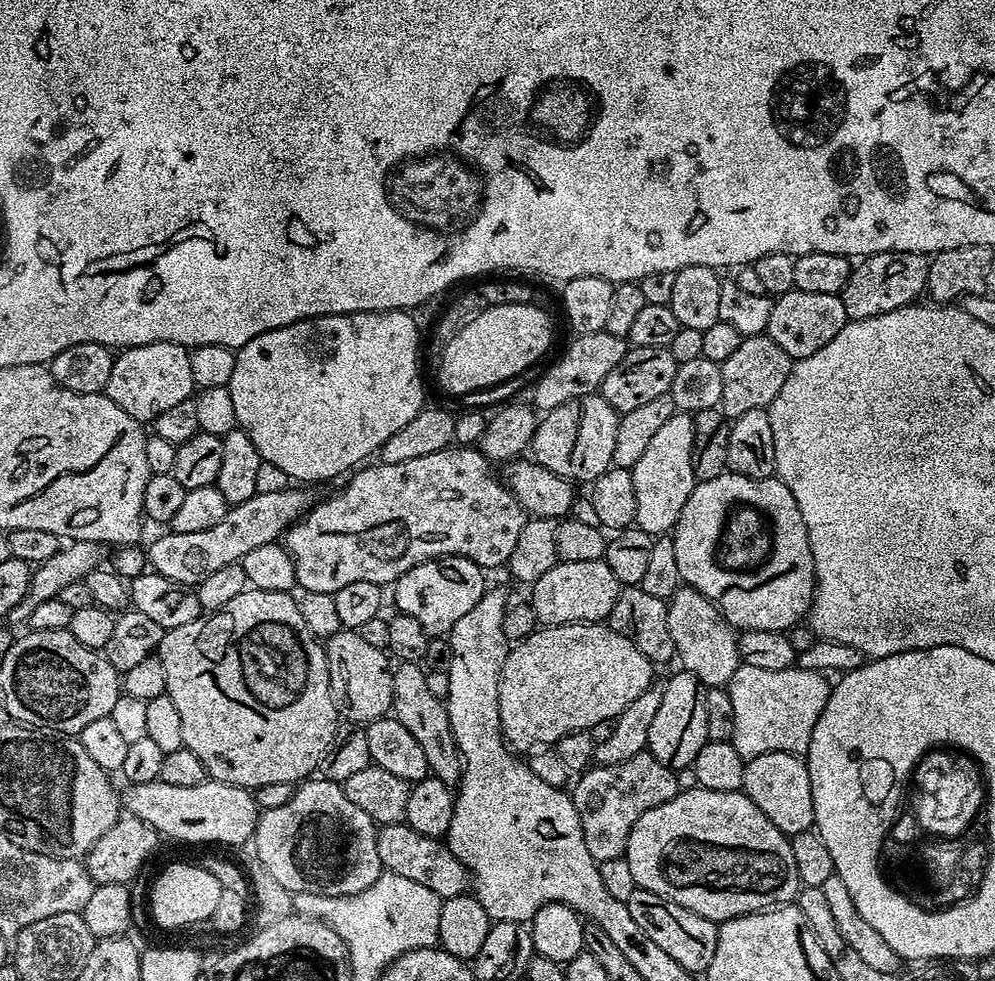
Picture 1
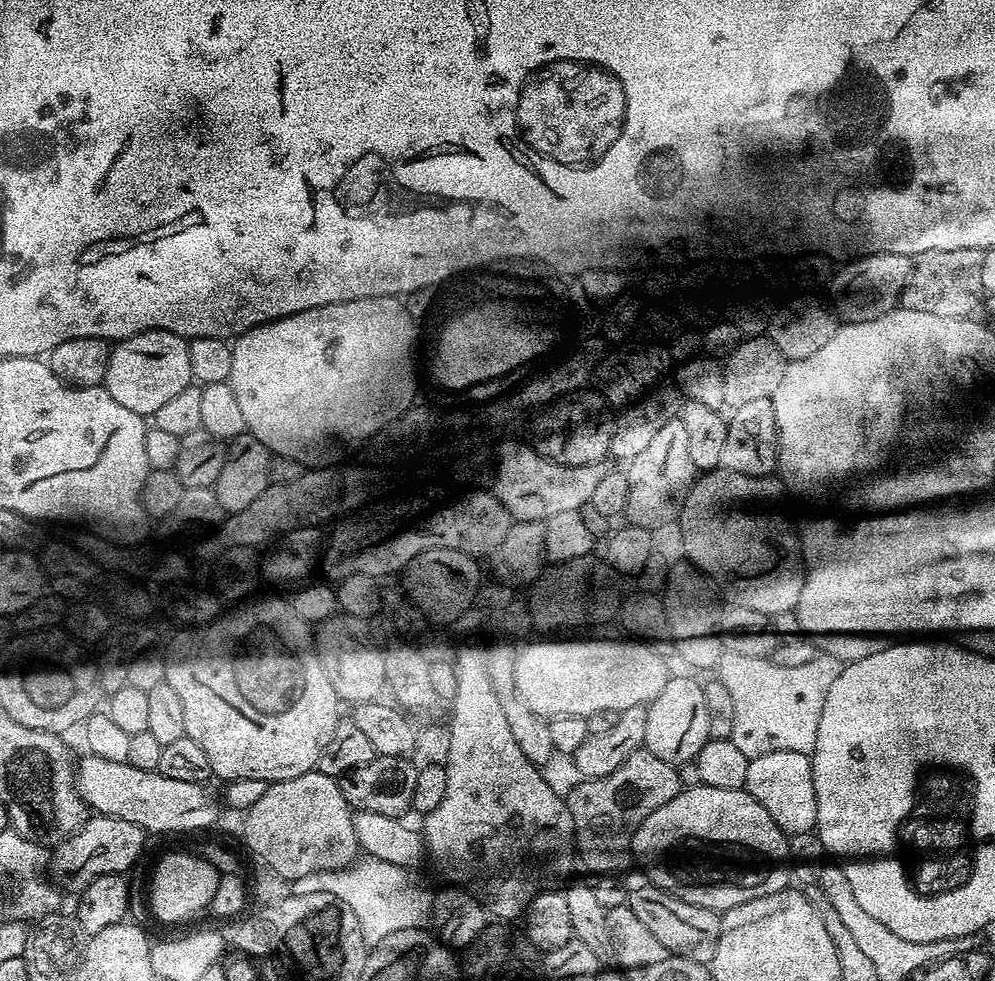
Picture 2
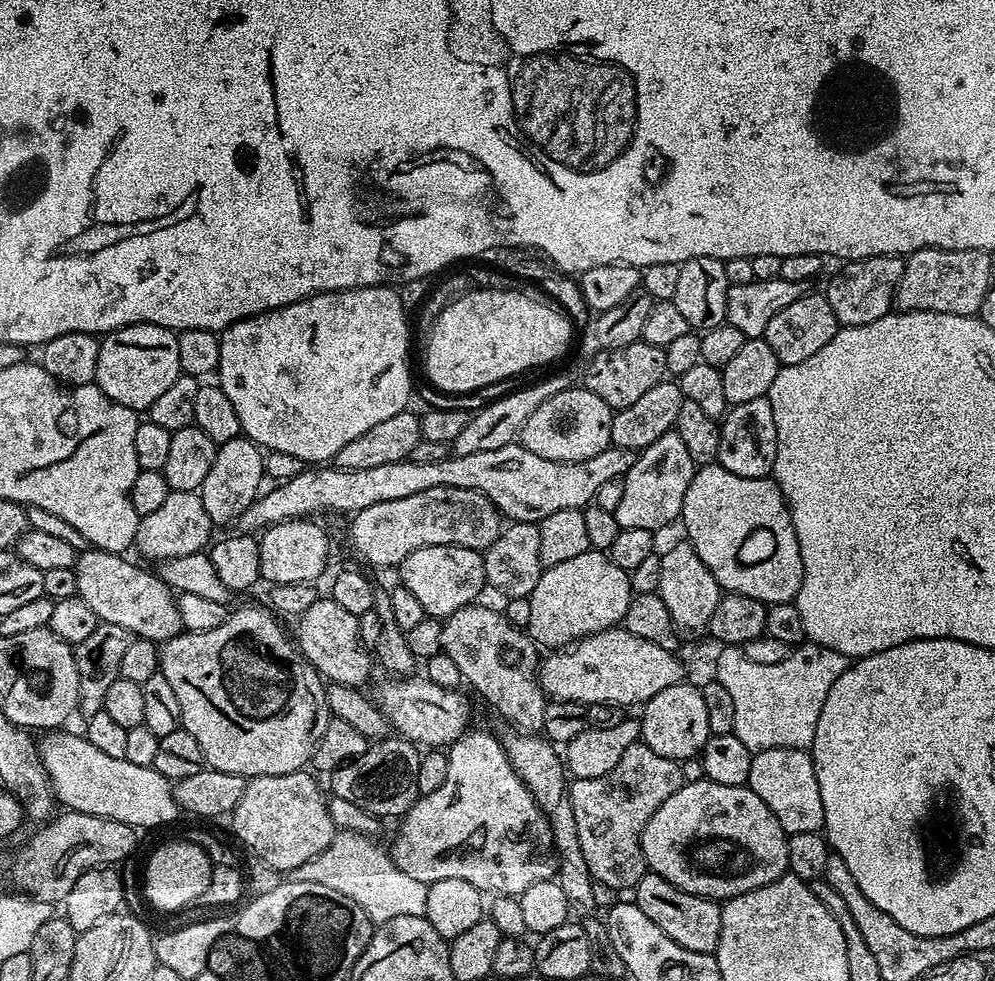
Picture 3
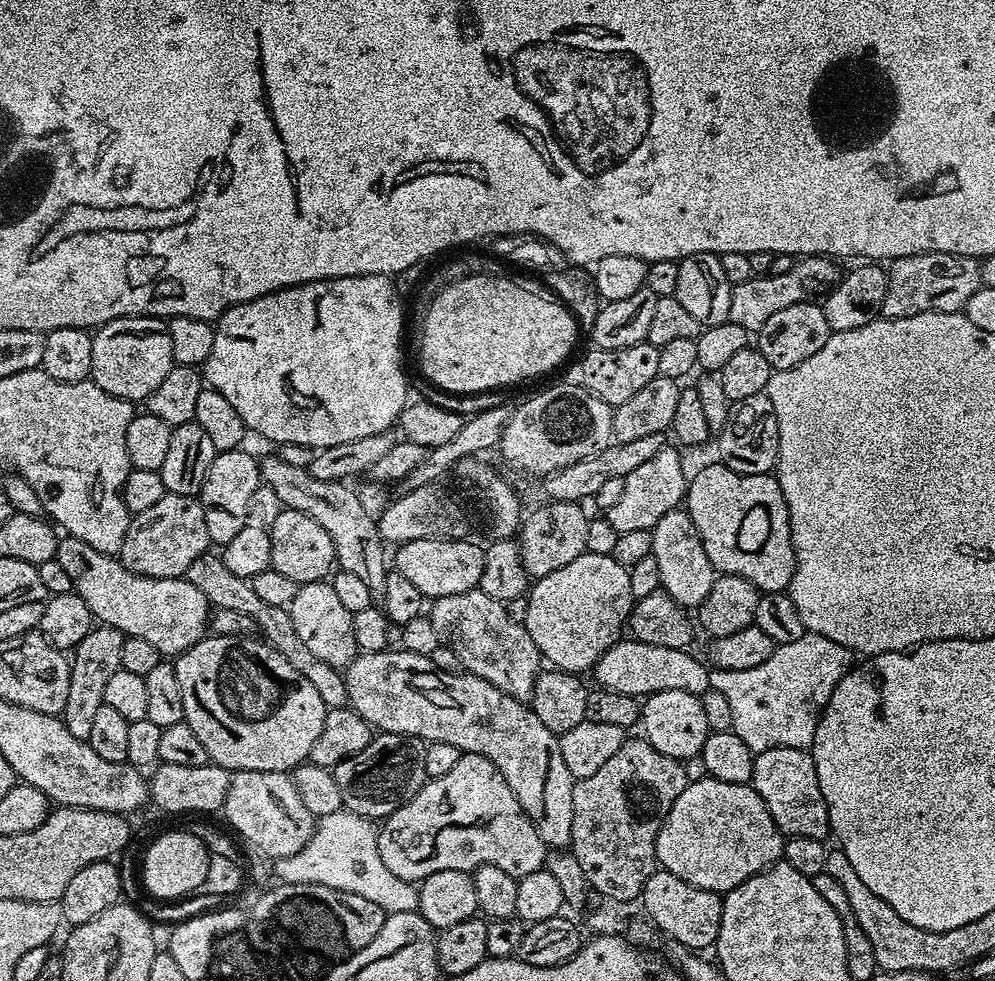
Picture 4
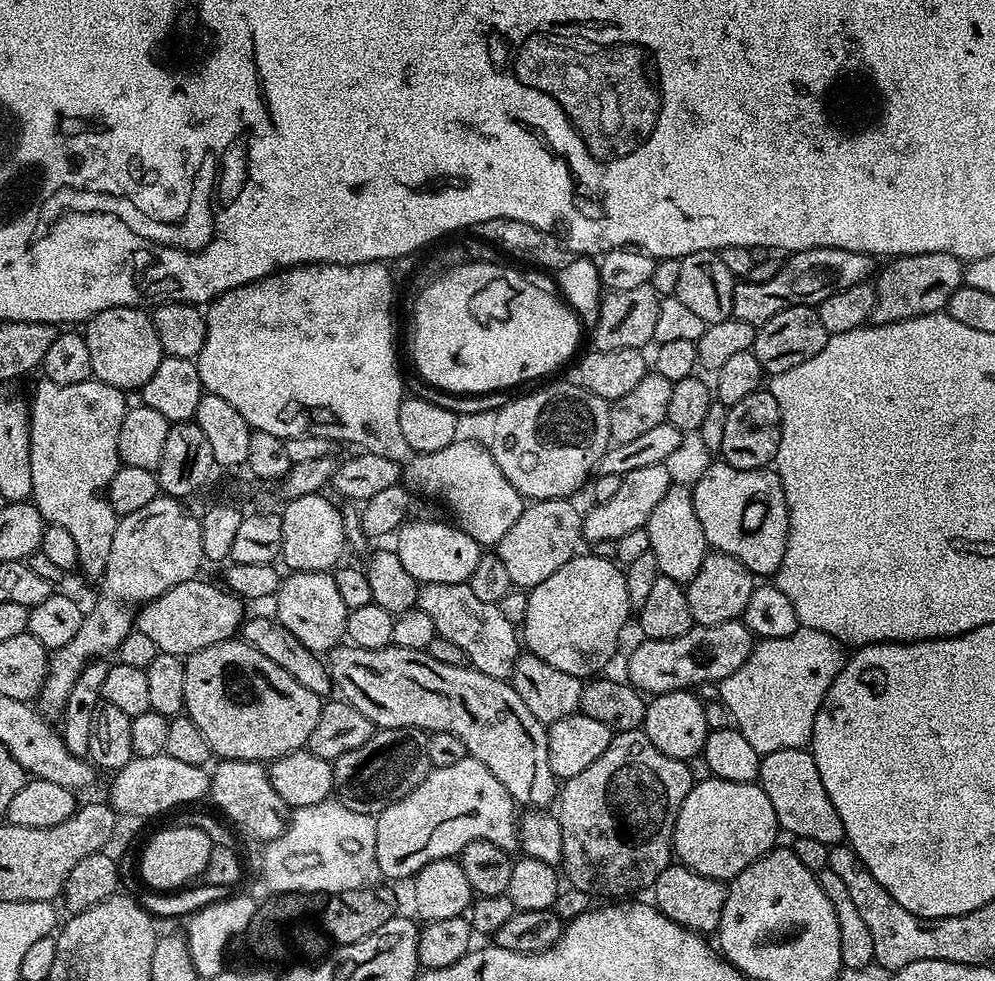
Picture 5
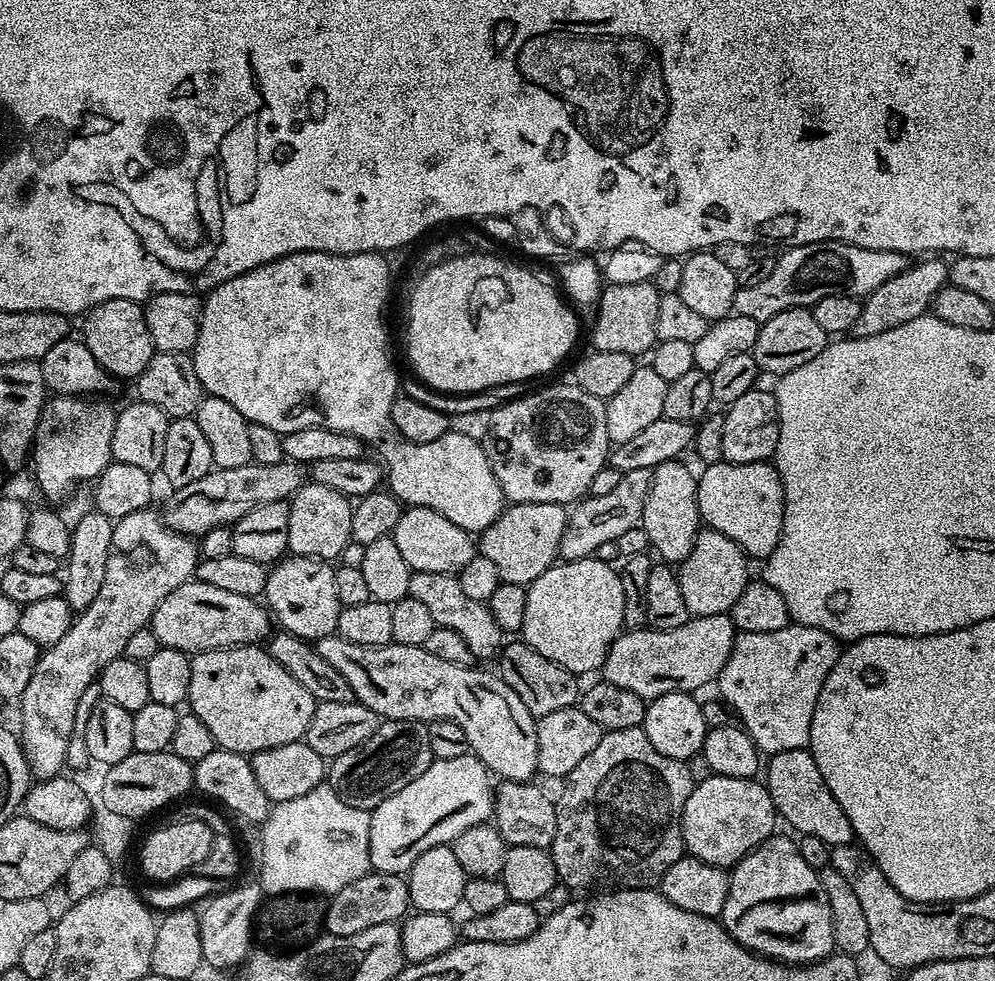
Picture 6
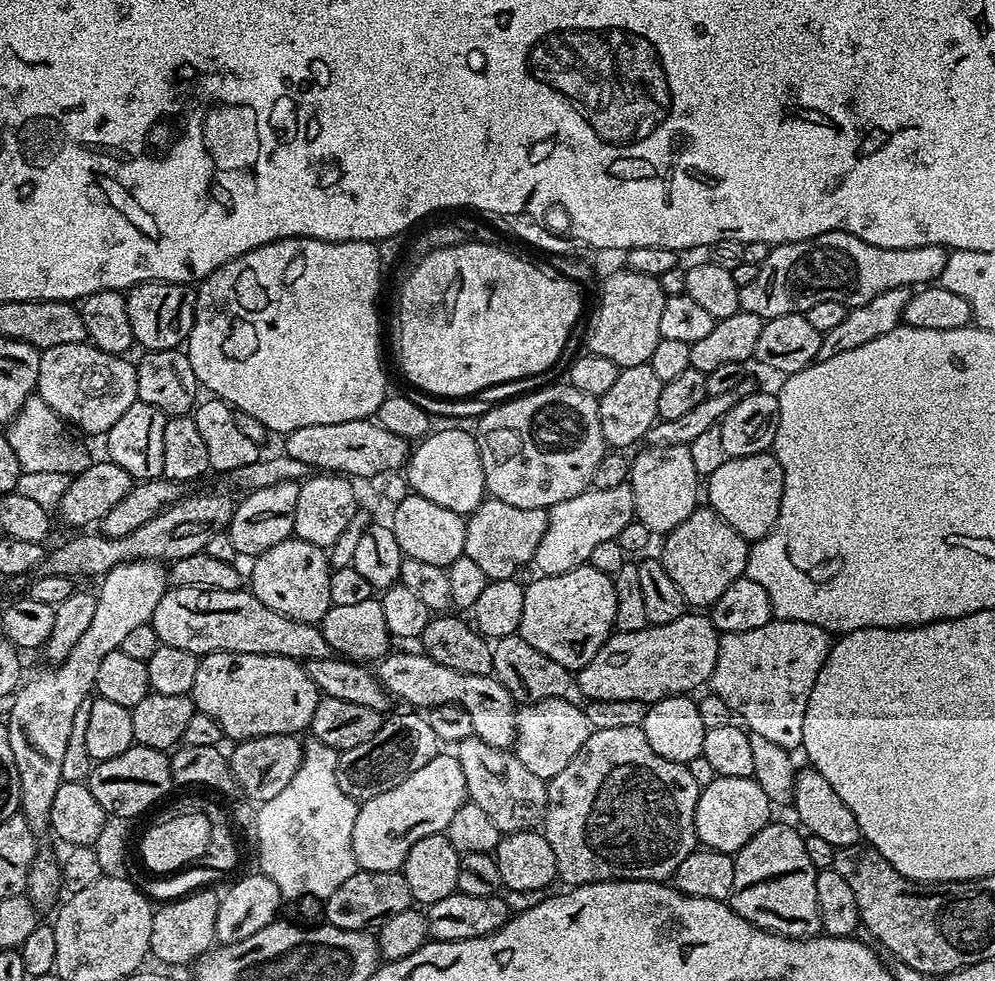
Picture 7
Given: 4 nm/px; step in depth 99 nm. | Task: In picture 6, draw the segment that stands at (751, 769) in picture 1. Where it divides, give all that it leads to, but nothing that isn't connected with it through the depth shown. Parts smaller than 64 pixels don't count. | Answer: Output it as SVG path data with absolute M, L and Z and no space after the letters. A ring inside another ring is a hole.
M808 748L782 750L781 752L771 753L769 760L772 761L769 764L767 761L766 764L766 772L768 768L766 787L776 807L777 817L783 823L785 820L796 831L796 834L800 836L814 835L815 838L822 838L822 842L829 846L836 846L836 844L844 844L843 846L851 845L854 840L854 833L850 826L850 818L846 818L842 806L838 806L834 794L830 794L830 786L826 786L822 773L818 771L818 762L814 762L811 751Z

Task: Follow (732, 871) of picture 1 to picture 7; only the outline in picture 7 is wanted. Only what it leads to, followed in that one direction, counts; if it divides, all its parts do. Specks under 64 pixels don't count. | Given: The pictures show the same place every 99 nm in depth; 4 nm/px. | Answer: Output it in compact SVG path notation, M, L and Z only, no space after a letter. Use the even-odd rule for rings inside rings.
M717 776L709 785L701 787L696 803L696 838L705 849L714 852L739 853L773 819L768 792L759 779L751 776L730 778Z

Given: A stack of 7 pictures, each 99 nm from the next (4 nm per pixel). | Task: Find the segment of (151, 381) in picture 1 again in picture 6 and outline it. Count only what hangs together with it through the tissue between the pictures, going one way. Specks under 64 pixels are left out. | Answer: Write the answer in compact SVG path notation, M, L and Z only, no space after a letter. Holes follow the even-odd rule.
M114 298L91 308L83 320L84 344L90 354L94 354L94 362L105 368L109 376L121 376L122 379L132 382L142 374L142 370L146 370L146 362L150 362L154 349L141 301Z

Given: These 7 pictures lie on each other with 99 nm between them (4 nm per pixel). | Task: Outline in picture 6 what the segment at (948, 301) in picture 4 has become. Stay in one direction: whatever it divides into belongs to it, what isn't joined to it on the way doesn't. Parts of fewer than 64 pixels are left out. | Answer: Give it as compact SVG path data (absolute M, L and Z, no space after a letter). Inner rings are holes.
M924 258L921 264L913 263L908 271L890 278L890 282L882 282L878 290L874 290L861 303L858 322L854 322L851 335L869 336L882 334L882 330L894 330L894 326L902 326L902 322L914 322L914 318L925 315L931 309L934 298L949 283L950 268L940 258Z

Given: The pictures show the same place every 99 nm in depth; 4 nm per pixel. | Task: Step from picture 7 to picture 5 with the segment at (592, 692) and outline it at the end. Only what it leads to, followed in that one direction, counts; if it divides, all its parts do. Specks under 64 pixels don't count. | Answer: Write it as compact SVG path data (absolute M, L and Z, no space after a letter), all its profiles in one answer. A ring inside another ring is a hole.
M743 619L731 620L730 622L722 622L714 626L706 626L701 624L692 627L686 634L682 634L678 638L670 638L669 640L649 640L641 639L641 644L633 650L628 656L628 676L633 688L640 689L641 693L659 694L662 692L678 692L681 690L692 690L697 686L695 684L712 684L726 679L730 674L734 674L734 670L738 670L738 666L742 666L742 662L746 662L746 658L752 652L754 647L754 637L743 622Z

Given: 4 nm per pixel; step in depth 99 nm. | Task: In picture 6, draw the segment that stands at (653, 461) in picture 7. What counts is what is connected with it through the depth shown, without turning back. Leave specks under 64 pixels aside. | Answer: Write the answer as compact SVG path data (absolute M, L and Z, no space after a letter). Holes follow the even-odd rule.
M680 460L662 462L662 466L651 469L651 474L652 481L648 483L642 526L648 535L651 551L661 561L676 566L686 558L686 554L690 554L696 541L696 533L702 527L696 497L697 477L694 472L692 476L691 470Z

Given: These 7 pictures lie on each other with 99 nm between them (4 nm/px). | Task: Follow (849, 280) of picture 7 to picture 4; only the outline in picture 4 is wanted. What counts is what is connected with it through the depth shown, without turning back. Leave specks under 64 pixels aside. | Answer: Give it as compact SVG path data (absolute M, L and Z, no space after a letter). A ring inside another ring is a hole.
M805 256L797 259L790 270L786 270L786 274L753 275L752 279L746 282L738 282L732 286L730 294L730 314L728 315L729 324L737 324L742 326L750 334L759 332L762 326L766 326L770 314L778 314L778 310L786 310L786 306L794 306L803 300L815 301L817 298L823 298L832 291L832 288L839 282L842 275L841 269L836 269L837 261L827 256Z

